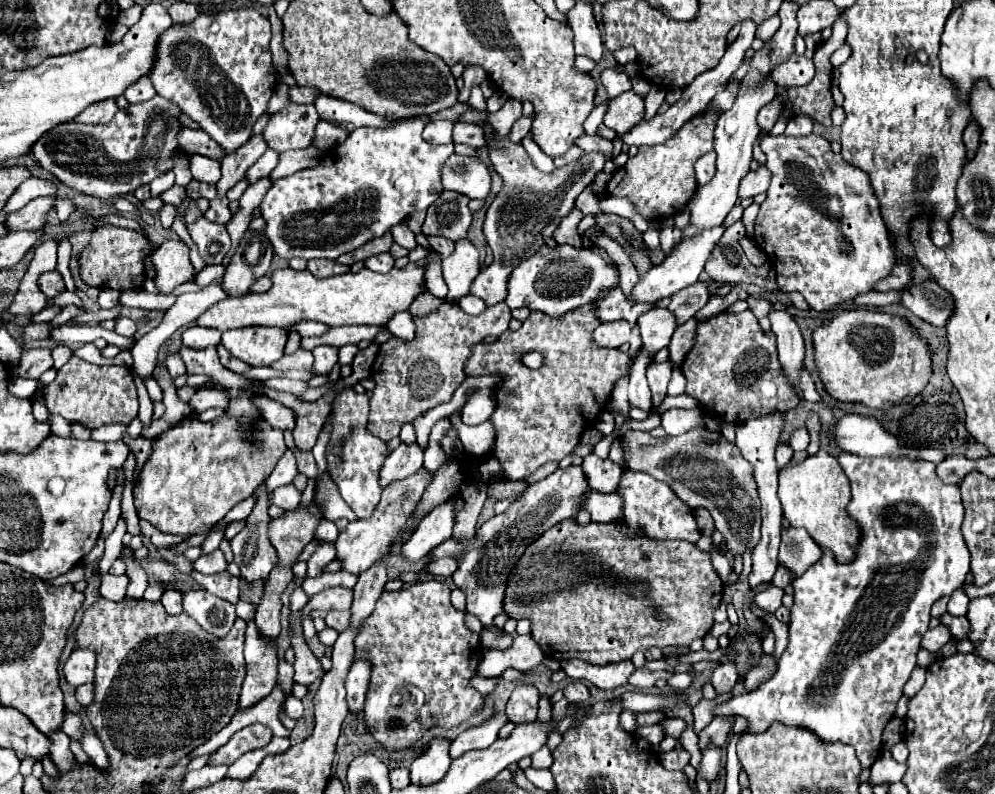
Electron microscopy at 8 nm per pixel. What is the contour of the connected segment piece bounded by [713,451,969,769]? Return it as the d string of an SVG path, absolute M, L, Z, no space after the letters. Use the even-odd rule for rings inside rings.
M843 451L837 455L837 461L841 463L845 475L851 481L851 493L853 499L847 507L849 515L861 525L861 543L859 543L859 553L857 559L849 565L839 565L833 555L829 555L827 551L823 551L823 559L817 561L817 565L809 567L809 571L805 571L805 575L801 575L801 579L793 581L793 607L791 607L791 621L789 621L789 647L785 649L781 661L779 661L779 669L777 673L763 683L757 691L749 691L743 695L735 695L729 701L717 705L713 709L713 717L743 717L747 721L747 727L743 733L763 733L767 731L773 723L783 723L783 725L791 725L791 727L801 727L807 729L811 733L815 733L821 741L825 743L845 743L845 745L853 745L857 751L857 759L861 761L863 769L869 769L875 759L881 753L881 733L887 727L887 723L895 717L897 711L897 701L903 695L903 685L909 681L911 671L915 669L915 655L919 651L921 645L921 637L925 635L925 631L929 629L929 621L931 621L931 605L943 597L943 595L951 595L955 589L959 589L965 583L965 577L969 573L969 549L963 541L961 535L961 523L963 523L963 505L961 505L961 493L957 485L945 485L937 473L935 473L935 465L923 459L911 459L911 457L859 457L859 455L845 455Z

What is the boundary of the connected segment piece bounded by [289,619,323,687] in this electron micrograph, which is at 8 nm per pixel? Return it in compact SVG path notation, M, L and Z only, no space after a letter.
M295 619L295 623L291 625L291 631L293 631L293 635L289 639L291 639L293 653L295 653L295 663L293 663L295 683L301 683L301 685L309 687L317 677L323 675L323 669L321 669L321 663L313 657L311 649L307 647L307 643L303 639L301 619Z

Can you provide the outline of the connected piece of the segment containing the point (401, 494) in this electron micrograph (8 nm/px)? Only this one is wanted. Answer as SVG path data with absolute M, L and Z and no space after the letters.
M425 469L417 471L415 475L407 477L407 479L401 479L401 481L395 481L391 483L383 495L381 495L381 501L375 509L375 513L369 517L369 519L359 519L359 521L353 521L349 523L337 537L335 541L335 547L337 547L337 557L341 561L341 569L343 571L349 571L353 575L359 575L363 573L365 569L371 567L373 561L381 559L387 551L389 551L389 545L397 539L401 527L407 523L407 519L411 517L411 511L415 511L425 487L429 485L429 479L433 475L427 473Z

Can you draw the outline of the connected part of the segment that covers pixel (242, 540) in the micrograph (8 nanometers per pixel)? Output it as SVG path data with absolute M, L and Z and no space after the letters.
M261 485L255 491L255 495L257 495L257 505L255 505L253 513L247 517L245 529L231 539L231 549L233 549L233 557L235 557L233 561L239 565L243 579L247 579L247 581L265 581L269 577L269 573L273 571L273 567L277 565L279 559L277 559L277 551L269 543L267 535L263 535L263 525L269 525L269 521L271 521L271 517L267 515L269 493L265 493L265 485Z

